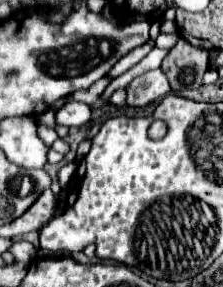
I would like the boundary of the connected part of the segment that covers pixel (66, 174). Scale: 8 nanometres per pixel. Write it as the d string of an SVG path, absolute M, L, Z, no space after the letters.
M71 162L71 164L65 164L61 170L59 170L59 182L61 182L61 189L65 190L71 181L71 176L75 174L77 170L77 164Z

